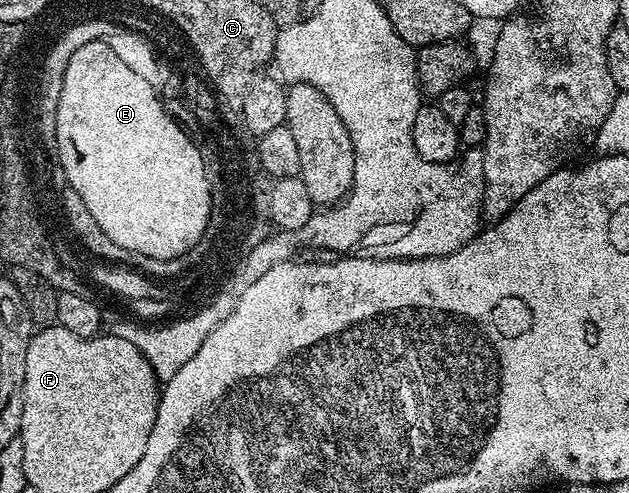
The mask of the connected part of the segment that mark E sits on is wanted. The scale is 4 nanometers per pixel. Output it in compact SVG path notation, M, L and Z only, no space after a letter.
M91 42L74 56L70 56L70 64L66 64L66 72L62 76L62 92L58 96L56 105L56 155L59 164L65 172L65 180L78 196L82 196L82 204L90 208L90 216L98 220L98 228L116 245L134 253L142 253L144 256L152 256L154 260L170 260L179 258L187 250L194 248L199 238L206 232L207 221L210 220L212 206L211 184L206 177L203 158L197 143L190 137L189 131L184 129L167 113L161 97L157 94L157 87L151 86L142 80L141 76L121 61L121 57L114 53L113 49L106 46L104 42Z

